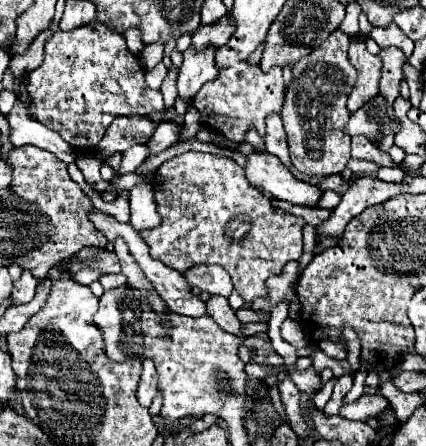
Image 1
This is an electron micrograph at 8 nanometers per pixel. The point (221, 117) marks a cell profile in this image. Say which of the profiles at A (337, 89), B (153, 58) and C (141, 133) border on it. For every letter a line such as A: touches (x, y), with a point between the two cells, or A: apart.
A: touches (283, 99)
B: apart
C: apart

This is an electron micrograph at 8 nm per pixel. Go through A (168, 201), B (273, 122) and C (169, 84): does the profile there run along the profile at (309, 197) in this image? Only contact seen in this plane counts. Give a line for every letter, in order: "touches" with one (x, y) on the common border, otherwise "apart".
A: touches (251, 183)
B: touches (279, 159)
C: apart

